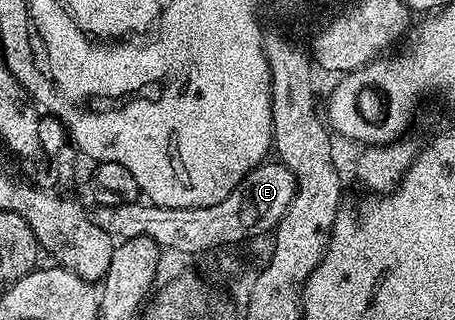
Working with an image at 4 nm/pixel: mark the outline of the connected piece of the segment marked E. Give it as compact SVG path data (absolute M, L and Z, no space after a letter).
M270 160L255 167L230 192L228 198L220 203L214 203L212 207L166 208L139 200L136 203L125 203L121 206L97 205L91 211L91 216L96 226L116 242L121 242L128 238L146 236L152 238L159 244L159 247L167 251L170 249L182 254L202 254L208 250L220 247L221 244L238 244L242 238L248 236L260 238L275 231L281 225L284 214L287 213L289 206L291 206L297 189L298 180L292 174L292 170L288 170L279 161Z

